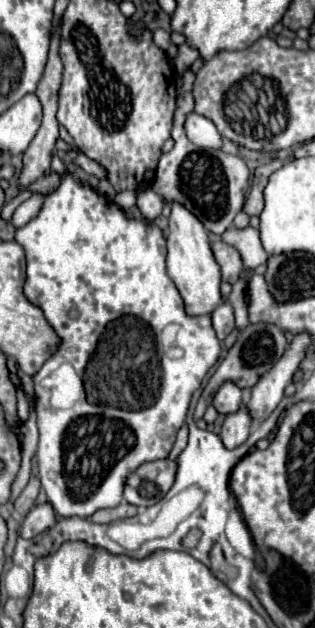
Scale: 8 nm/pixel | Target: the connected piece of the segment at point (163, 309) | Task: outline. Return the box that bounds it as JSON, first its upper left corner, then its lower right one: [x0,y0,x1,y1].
[16,172,220,518]

